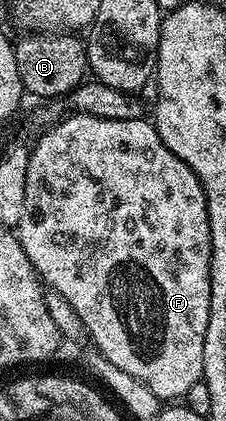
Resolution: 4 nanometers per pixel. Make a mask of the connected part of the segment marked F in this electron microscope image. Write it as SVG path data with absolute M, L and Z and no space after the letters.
M81 113L67 116L38 136L30 155L24 181L24 213L20 213L16 228L20 245L24 253L28 253L28 261L32 261L43 284L49 290L61 293L68 305L80 313L89 342L104 358L146 385L161 401L181 400L192 385L203 382L204 337L208 333L210 316L210 226L202 182L188 165L184 165L184 161L180 161L180 157L176 157L176 153L172 153L172 149L168 149L168 145L164 145L164 141L160 141L160 133L149 118L116 121Z

